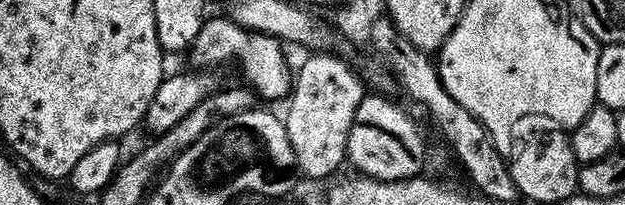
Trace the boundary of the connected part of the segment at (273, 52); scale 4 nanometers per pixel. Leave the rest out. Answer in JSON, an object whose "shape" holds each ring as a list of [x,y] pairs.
{"shape":[[[209,18],[202,25],[198,37],[192,42],[190,56],[196,63],[201,63],[201,68],[212,69],[219,63],[228,63],[231,59],[240,62],[240,71],[244,74],[243,82],[256,92],[261,100],[280,99],[291,92],[294,86],[293,68],[288,68],[288,59],[284,56],[285,48],[281,40],[275,39],[273,35],[262,35],[259,31],[248,31],[233,23],[231,18],[224,19]]]}

